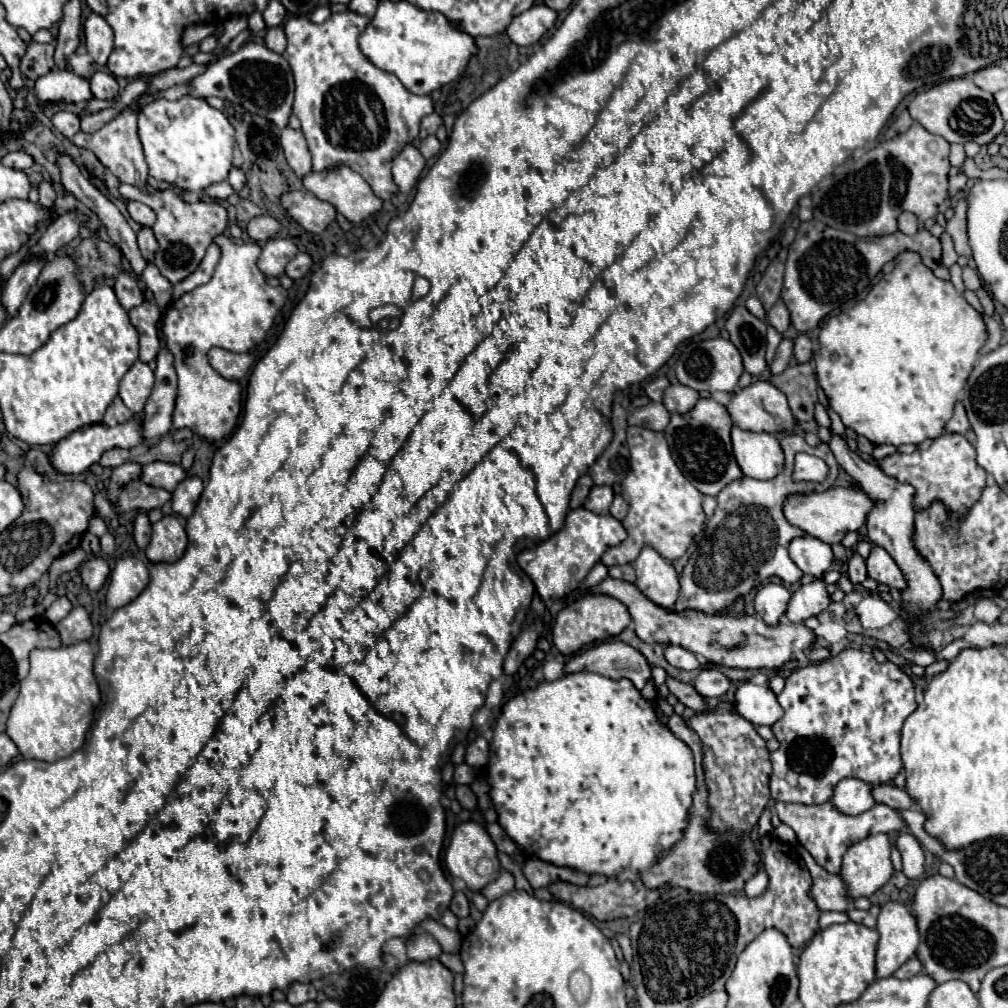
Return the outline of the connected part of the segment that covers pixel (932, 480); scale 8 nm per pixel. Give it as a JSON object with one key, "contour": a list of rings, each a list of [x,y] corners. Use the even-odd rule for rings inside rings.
{"contour":[[[942,434],[924,452],[892,454],[878,464],[888,476],[894,476],[896,480],[908,482],[916,488],[916,510],[924,510],[934,500],[940,500],[950,508],[952,514],[962,514],[980,498],[982,488],[986,486],[986,470],[978,466],[974,446],[962,434]]]}

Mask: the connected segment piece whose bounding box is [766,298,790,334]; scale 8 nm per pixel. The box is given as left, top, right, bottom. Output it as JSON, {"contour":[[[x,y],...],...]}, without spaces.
{"contour":[[[782,298],[776,302],[776,308],[772,308],[766,318],[768,318],[768,322],[770,322],[780,334],[782,334],[784,330],[788,330],[788,326],[790,326],[790,316],[788,316],[788,308],[786,308],[786,304],[784,304]]]}

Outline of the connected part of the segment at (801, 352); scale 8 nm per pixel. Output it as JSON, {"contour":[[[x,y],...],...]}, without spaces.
{"contour":[[[800,334],[796,340],[794,340],[794,358],[796,362],[810,362],[812,358],[812,342],[806,334]]]}

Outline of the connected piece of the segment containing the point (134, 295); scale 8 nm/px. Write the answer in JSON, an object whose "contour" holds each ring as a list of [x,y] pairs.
{"contour":[[[120,272],[120,276],[116,276],[116,284],[114,284],[114,292],[118,302],[122,304],[124,310],[130,310],[134,306],[140,306],[144,302],[144,296],[136,284],[136,280],[132,278],[130,272]]]}

